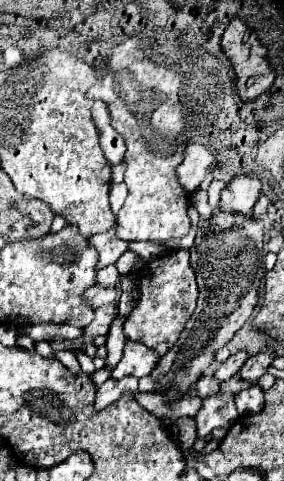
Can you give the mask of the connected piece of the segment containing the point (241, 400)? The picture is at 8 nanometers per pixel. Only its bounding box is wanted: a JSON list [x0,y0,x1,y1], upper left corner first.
[236,384,264,414]

